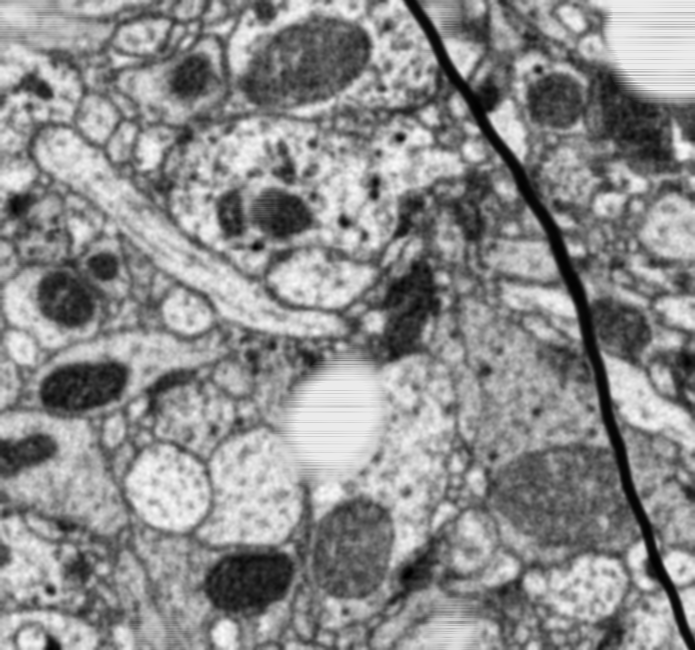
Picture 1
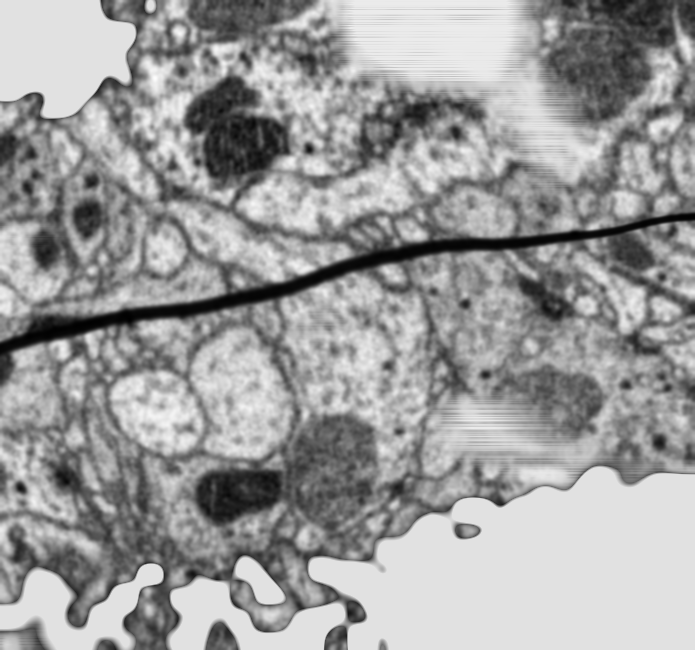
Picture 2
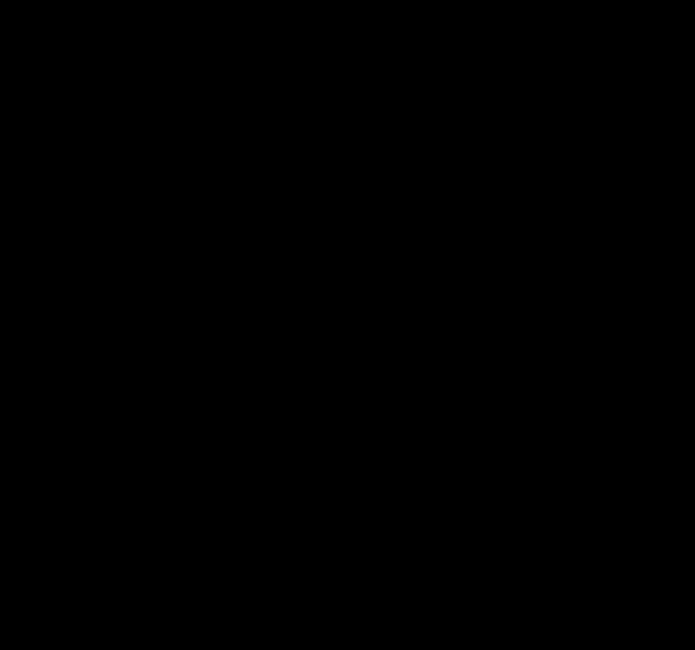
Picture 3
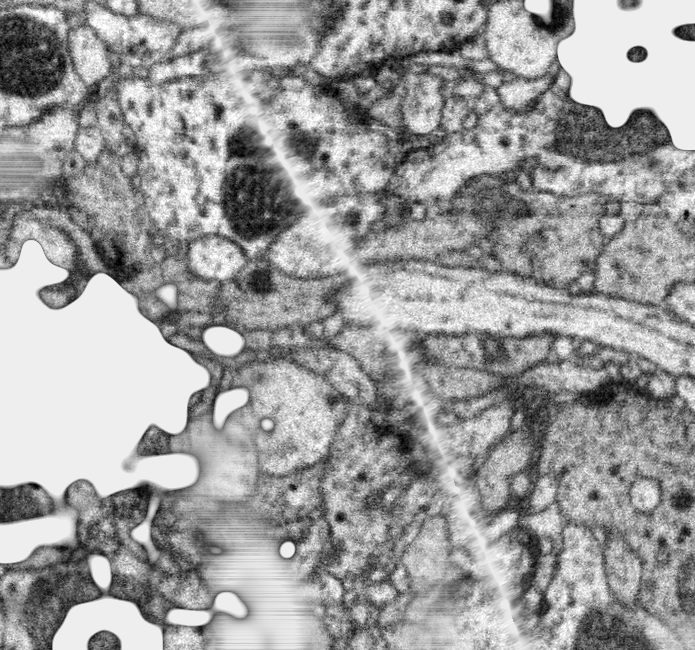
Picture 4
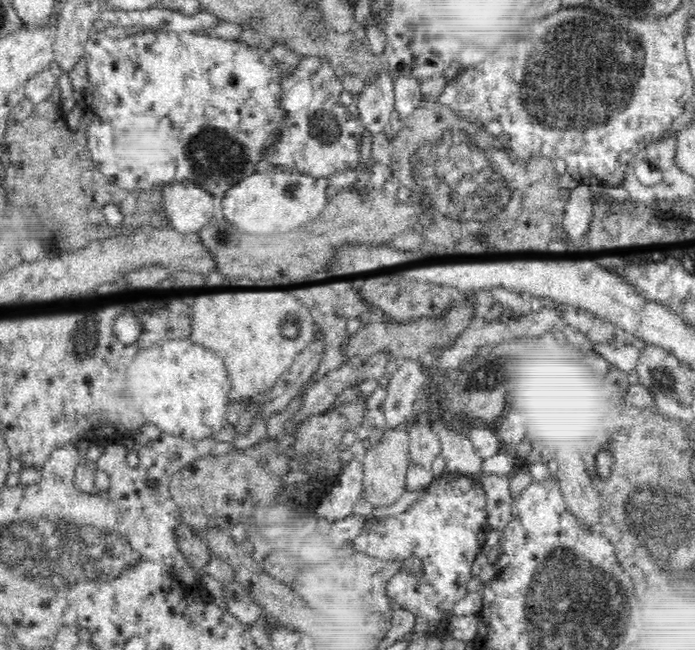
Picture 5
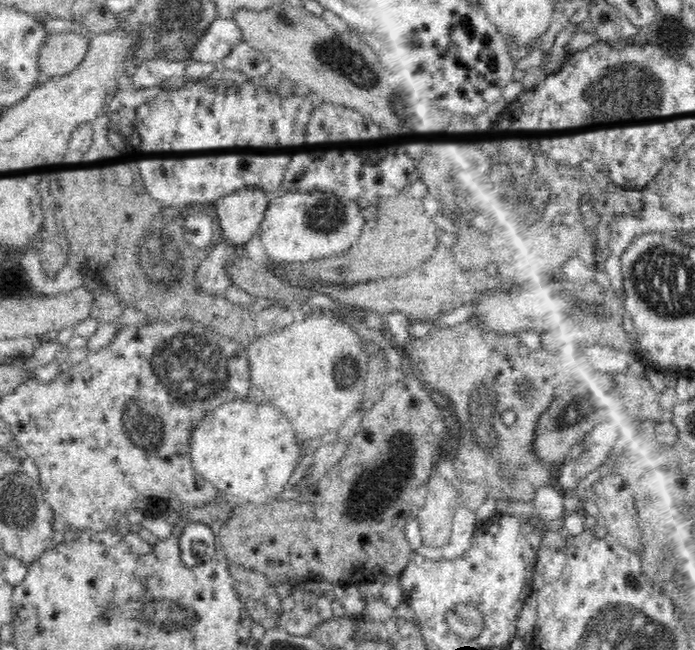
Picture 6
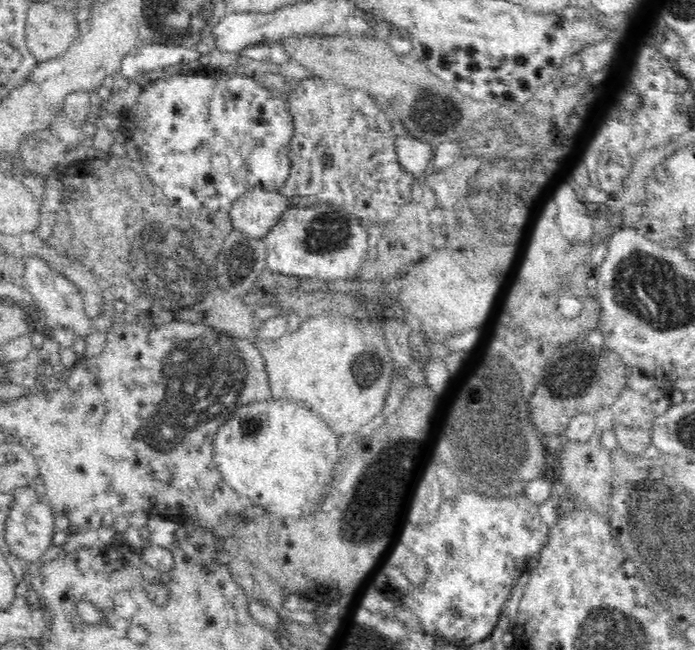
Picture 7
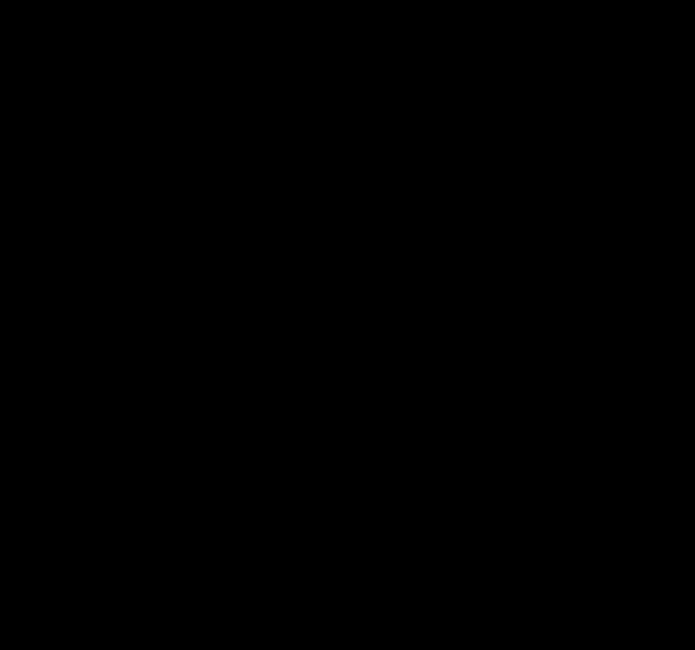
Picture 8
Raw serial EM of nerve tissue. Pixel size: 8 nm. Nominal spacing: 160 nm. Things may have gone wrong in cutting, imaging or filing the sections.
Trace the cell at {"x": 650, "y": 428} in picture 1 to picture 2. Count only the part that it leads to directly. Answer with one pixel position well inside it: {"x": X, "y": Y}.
{"x": 628, "y": 297}

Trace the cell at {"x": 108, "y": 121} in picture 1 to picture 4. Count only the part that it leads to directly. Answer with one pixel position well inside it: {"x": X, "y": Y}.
{"x": 93, "y": 63}

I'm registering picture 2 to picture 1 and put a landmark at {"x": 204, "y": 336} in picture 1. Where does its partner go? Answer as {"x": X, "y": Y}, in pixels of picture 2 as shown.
{"x": 177, "y": 282}

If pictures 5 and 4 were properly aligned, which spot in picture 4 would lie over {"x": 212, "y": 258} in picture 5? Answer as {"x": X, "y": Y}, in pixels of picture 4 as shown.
{"x": 252, "y": 300}

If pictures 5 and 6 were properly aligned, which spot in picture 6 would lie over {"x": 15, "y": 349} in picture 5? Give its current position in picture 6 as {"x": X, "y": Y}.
{"x": 65, "y": 421}

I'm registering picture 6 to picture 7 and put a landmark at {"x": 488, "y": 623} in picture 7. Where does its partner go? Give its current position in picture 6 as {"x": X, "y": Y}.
{"x": 500, "y": 632}

